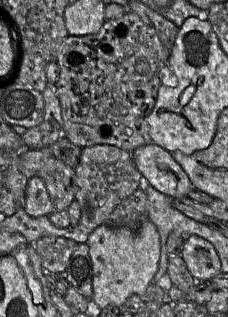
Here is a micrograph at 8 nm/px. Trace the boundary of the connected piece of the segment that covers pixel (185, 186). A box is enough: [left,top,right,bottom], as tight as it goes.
[131,142,194,198]

